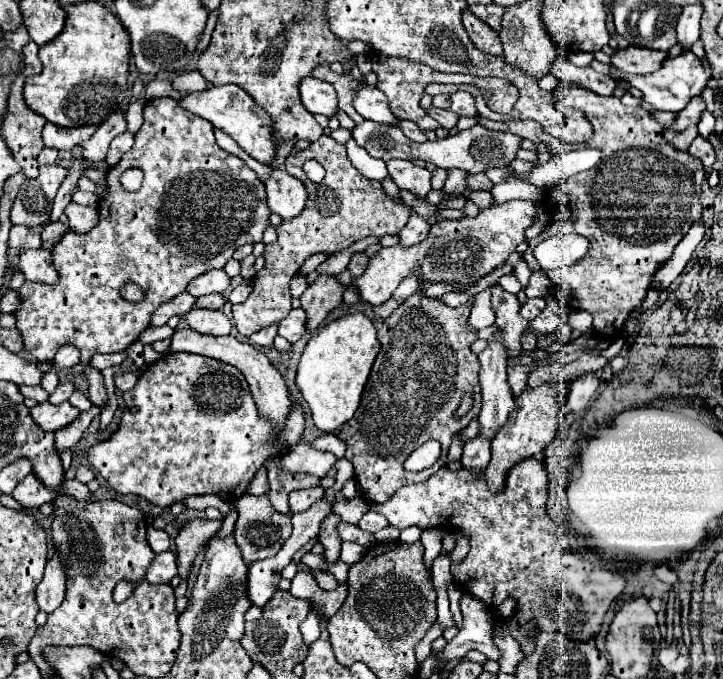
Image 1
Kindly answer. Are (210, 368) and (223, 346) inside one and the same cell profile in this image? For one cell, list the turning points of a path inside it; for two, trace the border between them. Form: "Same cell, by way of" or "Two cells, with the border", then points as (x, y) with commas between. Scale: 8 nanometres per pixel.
Two cells, with the border (168, 353), (184, 352), (203, 355), (204, 357), (210, 357), (210, 359), (217, 359), (218, 361), (233, 365), (246, 377), (260, 417), (270, 421)

